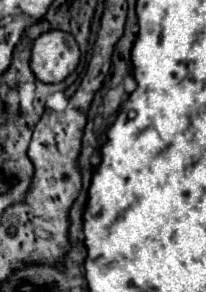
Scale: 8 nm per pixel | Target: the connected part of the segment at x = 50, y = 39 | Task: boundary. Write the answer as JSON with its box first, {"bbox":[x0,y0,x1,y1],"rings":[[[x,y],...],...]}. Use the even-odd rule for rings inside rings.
{"bbox":[30,30,78,82],"rings":[[[50,30],[32,42],[30,68],[40,82],[62,82],[78,66],[78,60],[78,44],[68,32]]]}

